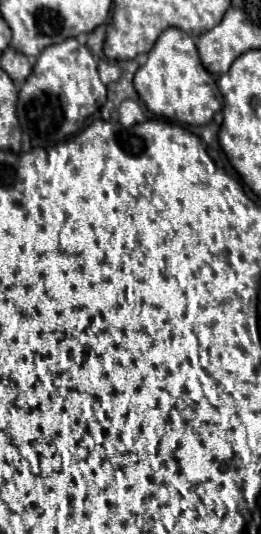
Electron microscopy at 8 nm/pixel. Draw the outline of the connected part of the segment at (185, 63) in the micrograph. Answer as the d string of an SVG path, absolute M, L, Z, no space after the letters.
M166 28L158 36L154 48L148 52L146 64L140 66L134 76L134 88L150 112L180 124L208 124L224 106L218 84L204 70L192 36L178 28Z

